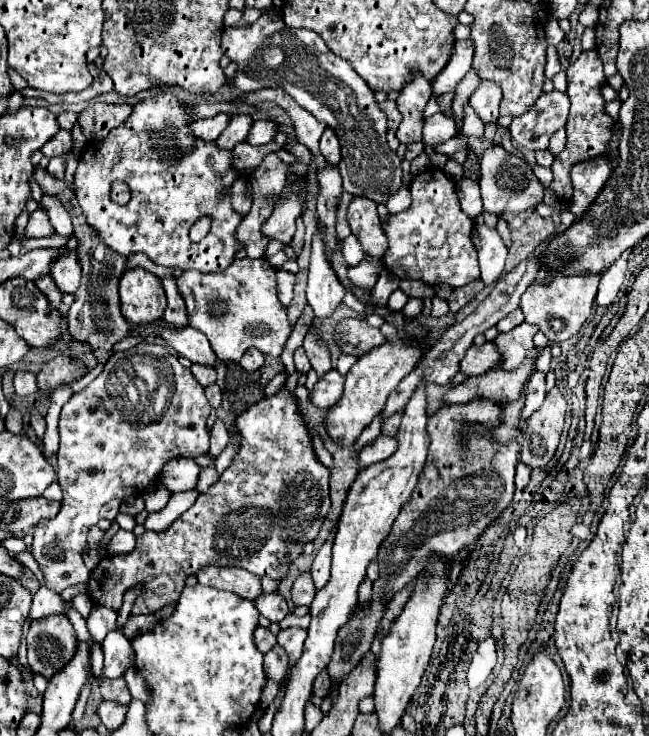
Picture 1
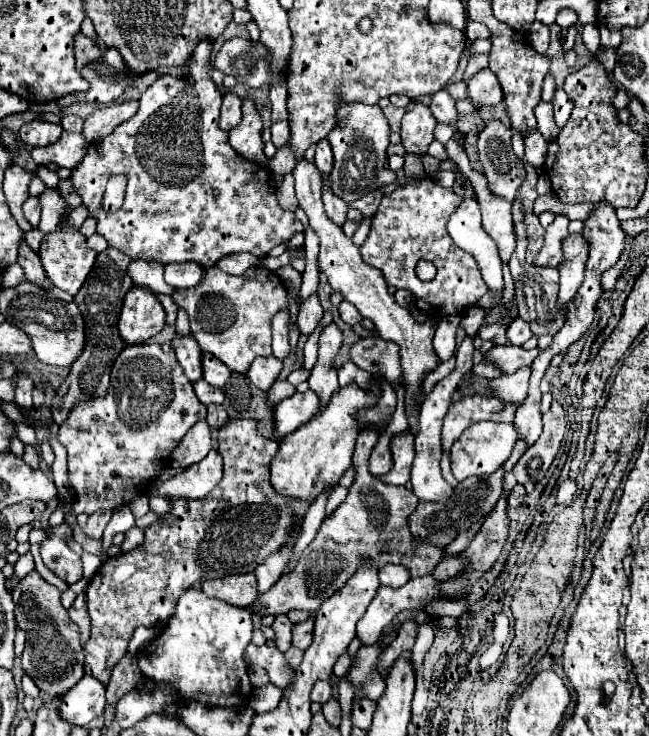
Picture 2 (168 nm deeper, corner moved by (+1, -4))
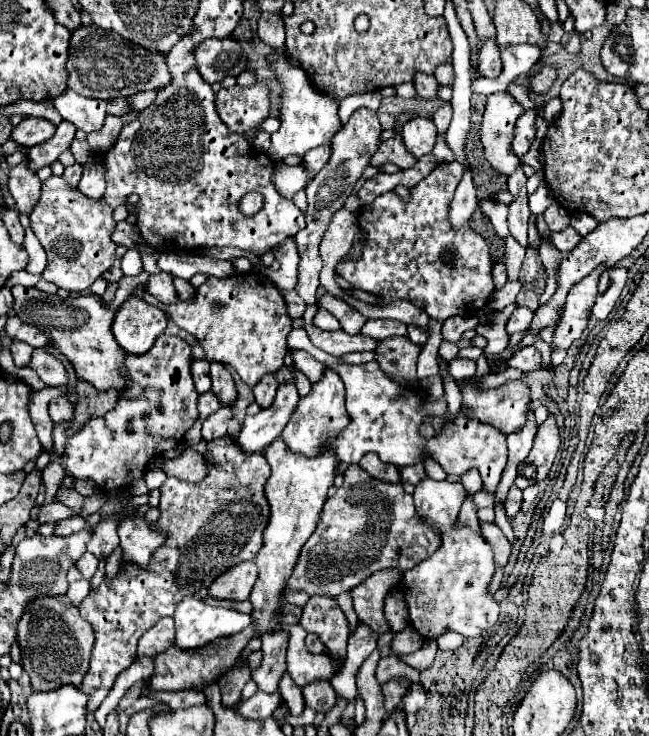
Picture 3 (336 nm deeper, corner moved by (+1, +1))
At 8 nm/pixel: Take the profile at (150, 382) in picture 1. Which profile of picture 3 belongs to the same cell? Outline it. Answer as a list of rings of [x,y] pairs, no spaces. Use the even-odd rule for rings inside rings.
[[[161,334],[157,338],[157,342],[153,344],[153,348],[149,350],[149,354],[143,354],[141,358],[133,358],[127,354],[125,366],[127,366],[131,382],[133,382],[133,386],[129,386],[129,394],[125,394],[125,398],[119,398],[117,410],[111,410],[105,416],[91,418],[87,422],[87,426],[83,426],[73,438],[69,438],[69,442],[65,446],[65,456],[63,456],[63,464],[65,464],[67,472],[73,478],[95,480],[99,484],[99,488],[103,488],[105,492],[123,490],[123,488],[131,486],[135,480],[143,478],[149,458],[155,452],[165,452],[165,450],[179,446],[183,434],[197,420],[199,394],[197,394],[197,390],[193,386],[193,378],[191,378],[191,360],[193,360],[191,346],[185,340],[181,340],[177,336],[167,336],[167,334]]]

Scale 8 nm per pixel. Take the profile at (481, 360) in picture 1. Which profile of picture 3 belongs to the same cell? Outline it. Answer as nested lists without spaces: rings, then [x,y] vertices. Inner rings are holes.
[[[527,346],[523,350],[519,350],[509,360],[509,366],[519,368],[519,370],[549,370],[549,368],[553,368],[551,364],[549,366],[543,366],[541,353],[534,346]]]

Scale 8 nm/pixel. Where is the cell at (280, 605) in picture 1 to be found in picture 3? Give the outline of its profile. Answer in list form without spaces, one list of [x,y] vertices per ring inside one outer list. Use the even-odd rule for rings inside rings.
[[[279,630],[277,634],[265,634],[261,638],[261,652],[263,660],[261,666],[251,670],[251,680],[257,684],[263,692],[275,692],[279,680],[283,678],[287,666],[285,666],[285,650],[287,650],[287,632]]]

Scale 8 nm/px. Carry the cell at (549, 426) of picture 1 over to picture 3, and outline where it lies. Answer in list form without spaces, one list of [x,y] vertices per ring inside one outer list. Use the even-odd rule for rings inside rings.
[[[549,416],[547,422],[539,428],[539,432],[535,436],[535,444],[533,444],[529,456],[525,458],[521,470],[517,472],[515,486],[525,490],[525,488],[545,480],[553,466],[553,460],[557,456],[559,444],[561,444],[561,440],[559,440],[555,416]]]

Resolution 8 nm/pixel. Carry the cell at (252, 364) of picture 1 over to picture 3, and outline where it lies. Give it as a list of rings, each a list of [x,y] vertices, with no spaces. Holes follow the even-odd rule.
[[[267,374],[253,390],[255,394],[255,402],[265,410],[273,404],[275,400],[275,394],[277,394],[277,382],[273,382],[273,374]]]

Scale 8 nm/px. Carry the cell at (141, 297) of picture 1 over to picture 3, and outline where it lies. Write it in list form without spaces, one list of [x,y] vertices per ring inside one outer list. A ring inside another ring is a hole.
[[[129,296],[123,306],[119,308],[119,312],[115,314],[115,320],[113,320],[113,334],[119,342],[119,346],[127,352],[127,354],[145,354],[151,350],[153,342],[157,340],[159,334],[163,334],[167,328],[167,318],[165,314],[161,314],[159,308],[155,306],[149,306],[147,302],[143,302],[141,298],[137,296]]]

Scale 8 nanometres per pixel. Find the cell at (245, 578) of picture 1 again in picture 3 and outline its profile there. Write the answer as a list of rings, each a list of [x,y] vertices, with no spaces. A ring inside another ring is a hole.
[[[241,562],[221,574],[211,586],[209,596],[223,600],[247,600],[259,572],[255,562]]]

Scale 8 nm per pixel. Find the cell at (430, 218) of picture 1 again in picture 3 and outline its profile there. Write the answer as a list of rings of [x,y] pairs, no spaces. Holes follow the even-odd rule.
[[[459,162],[437,164],[433,172],[411,188],[411,200],[403,202],[395,192],[381,194],[375,198],[373,206],[363,206],[359,214],[359,226],[365,234],[361,256],[339,262],[335,272],[345,278],[351,288],[375,294],[379,298],[377,306],[387,306],[395,300],[407,300],[417,308],[425,310],[429,318],[445,322],[451,316],[475,316],[479,310],[487,308],[491,294],[495,292],[493,276],[491,276],[491,254],[485,238],[463,226],[455,230],[449,222],[449,204],[453,200],[455,188],[463,176],[463,166]]]

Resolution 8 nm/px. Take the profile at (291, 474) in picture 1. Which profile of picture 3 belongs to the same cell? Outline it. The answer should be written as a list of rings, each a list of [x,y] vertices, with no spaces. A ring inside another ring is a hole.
[[[217,438],[207,442],[207,450],[203,452],[207,462],[207,476],[199,484],[185,484],[177,478],[167,478],[161,486],[161,518],[157,526],[169,534],[167,542],[157,548],[151,556],[151,564],[147,568],[133,568],[123,566],[119,574],[113,578],[113,582],[107,586],[105,582],[89,592],[89,596],[79,606],[81,616],[91,622],[95,632],[95,646],[93,646],[93,658],[89,666],[89,674],[85,674],[81,682],[81,692],[89,696],[87,712],[95,712],[109,690],[115,684],[115,678],[127,670],[135,662],[137,652],[137,640],[155,626],[155,622],[163,616],[173,616],[177,604],[185,596],[197,594],[201,588],[207,588],[219,574],[223,574],[229,566],[235,566],[245,560],[253,560],[257,552],[261,550],[261,538],[265,530],[265,522],[269,518],[269,504],[263,494],[263,486],[269,478],[269,464],[265,462],[263,454],[241,454],[233,446],[231,438]]]

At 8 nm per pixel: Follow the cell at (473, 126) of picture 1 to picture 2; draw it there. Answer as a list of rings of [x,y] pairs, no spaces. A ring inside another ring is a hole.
[[[465,81],[447,85],[447,91],[449,91],[449,95],[451,95],[455,101],[459,101],[459,99],[467,99],[467,97],[469,97],[469,95],[467,95],[467,83],[465,83]]]

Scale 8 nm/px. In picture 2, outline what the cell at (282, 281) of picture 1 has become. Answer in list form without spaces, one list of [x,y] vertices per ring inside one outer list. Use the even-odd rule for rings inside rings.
[[[281,309],[273,315],[273,355],[277,359],[283,359],[289,355],[289,311]]]

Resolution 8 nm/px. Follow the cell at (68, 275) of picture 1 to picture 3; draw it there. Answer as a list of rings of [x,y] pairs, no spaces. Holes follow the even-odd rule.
[[[49,176],[29,220],[31,230],[47,252],[47,268],[43,270],[47,282],[71,292],[83,292],[113,266],[117,244],[111,240],[111,234],[117,222],[113,220],[113,208],[103,198],[91,200],[77,188],[71,188],[61,176]]]

